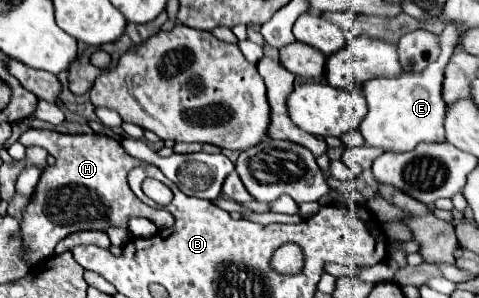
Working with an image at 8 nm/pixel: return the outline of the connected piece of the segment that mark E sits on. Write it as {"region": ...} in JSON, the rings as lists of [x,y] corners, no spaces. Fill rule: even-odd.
{"region":[[[448,22],[440,34],[442,54],[440,60],[430,64],[424,72],[402,72],[398,78],[370,78],[362,84],[364,98],[368,102],[368,112],[360,122],[360,132],[368,146],[378,146],[394,152],[414,150],[418,142],[442,142],[444,140],[444,116],[446,102],[442,100],[442,80],[446,60],[454,54],[460,44],[462,28],[456,22]]]}

